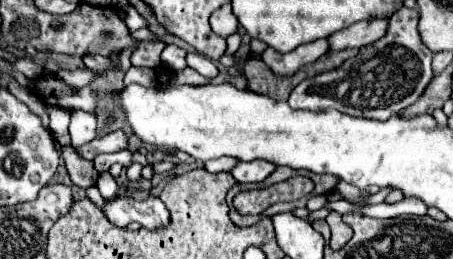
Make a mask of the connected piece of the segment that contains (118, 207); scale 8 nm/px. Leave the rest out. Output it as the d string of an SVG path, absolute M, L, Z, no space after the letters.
M150 196L146 200L114 198L102 206L102 212L116 228L126 228L130 222L140 222L144 228L156 230L168 224L168 208L156 196Z

